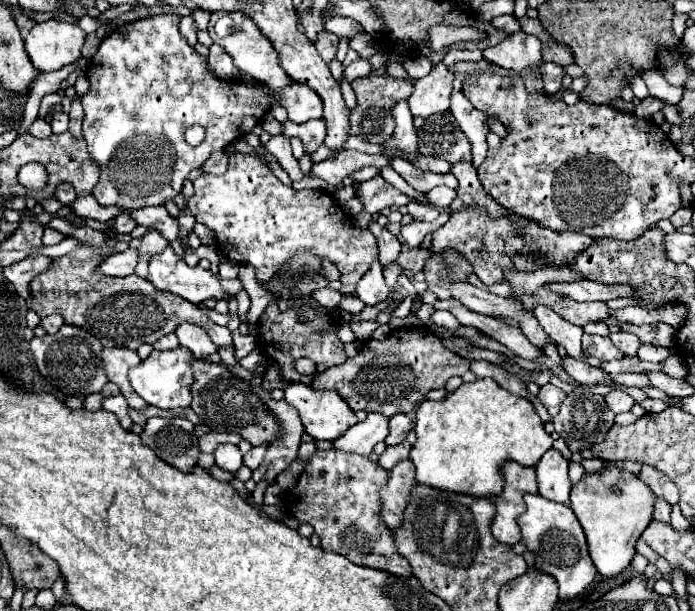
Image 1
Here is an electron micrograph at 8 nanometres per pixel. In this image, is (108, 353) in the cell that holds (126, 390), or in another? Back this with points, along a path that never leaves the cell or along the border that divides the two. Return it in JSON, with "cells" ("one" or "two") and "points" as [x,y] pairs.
{"cells":"one","points":[[120,372]]}

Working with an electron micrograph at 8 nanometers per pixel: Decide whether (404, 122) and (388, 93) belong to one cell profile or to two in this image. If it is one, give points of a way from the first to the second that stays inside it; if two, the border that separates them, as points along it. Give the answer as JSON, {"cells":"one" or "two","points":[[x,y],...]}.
{"cells":"two","points":[[383,145],[384,141],[389,140],[390,136],[393,136],[395,130],[396,124],[392,115],[393,106],[397,102],[406,101]]}

